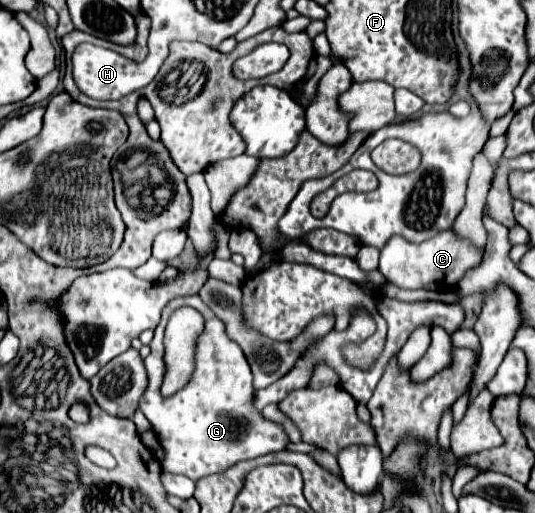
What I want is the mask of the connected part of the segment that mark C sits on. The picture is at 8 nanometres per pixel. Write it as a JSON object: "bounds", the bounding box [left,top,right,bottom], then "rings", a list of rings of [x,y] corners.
{"bounds":[379,229,483,291],"rings":[[[453,229],[441,231],[439,235],[423,243],[407,243],[407,239],[403,239],[401,235],[393,235],[391,243],[387,243],[387,247],[383,247],[379,255],[379,271],[389,283],[401,289],[449,291],[469,269],[475,269],[481,259],[483,251],[479,251],[479,247],[473,247],[473,243],[467,243],[467,239],[459,239]]]}

